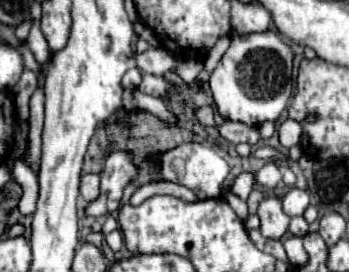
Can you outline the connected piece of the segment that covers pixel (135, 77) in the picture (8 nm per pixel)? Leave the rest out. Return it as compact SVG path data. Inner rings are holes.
M134 67L129 69L123 76L121 84L124 89L126 88L136 88L139 86L142 77L138 68Z

